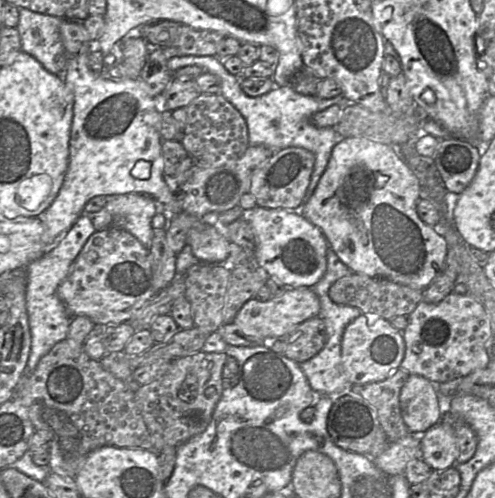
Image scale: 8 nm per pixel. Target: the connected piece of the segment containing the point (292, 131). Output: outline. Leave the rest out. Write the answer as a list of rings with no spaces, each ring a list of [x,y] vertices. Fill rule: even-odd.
[[[180,56],[167,60],[167,67],[173,73],[186,66],[199,66],[204,72],[217,76],[221,83],[220,94],[230,102],[243,116],[248,128],[249,144],[251,146],[265,146],[278,151],[288,147],[301,147],[312,152],[315,156],[313,172],[306,191],[304,202],[313,194],[322,174],[328,164],[330,155],[335,144],[340,139],[333,127],[318,128],[312,121],[312,116],[332,105],[341,108],[348,102],[341,94],[321,99],[316,96],[304,96],[296,92],[289,84],[285,86],[274,86],[266,94],[258,97],[246,95],[240,85],[240,78],[229,73],[223,66],[222,60],[216,56]]]

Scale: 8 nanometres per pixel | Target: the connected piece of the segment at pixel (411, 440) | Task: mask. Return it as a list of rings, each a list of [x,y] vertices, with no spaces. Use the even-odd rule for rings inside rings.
[[[410,434],[394,443],[373,459],[375,465],[389,475],[404,475],[409,461],[420,457],[420,435]]]

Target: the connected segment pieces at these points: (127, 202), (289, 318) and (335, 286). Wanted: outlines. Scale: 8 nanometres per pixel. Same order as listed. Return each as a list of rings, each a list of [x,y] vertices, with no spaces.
[[[126,193],[108,196],[107,203],[98,212],[88,213],[95,230],[120,227],[135,236],[150,249],[154,228],[152,218],[157,213],[157,202],[144,194]]]
[[[310,287],[288,288],[282,294],[267,301],[251,298],[238,311],[232,320],[245,334],[265,340],[281,338],[301,322],[318,316],[320,302]]]
[[[354,272],[338,279],[329,288],[329,296],[336,304],[354,306],[361,313],[378,315],[387,320],[400,315],[408,316],[422,301],[422,294],[423,290],[411,288],[386,278],[369,277]]]

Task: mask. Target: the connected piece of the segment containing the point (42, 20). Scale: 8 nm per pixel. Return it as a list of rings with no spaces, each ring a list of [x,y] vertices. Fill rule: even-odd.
[[[20,7],[16,26],[21,50],[37,59],[52,74],[61,78],[55,57],[64,53],[59,27],[63,19]]]

